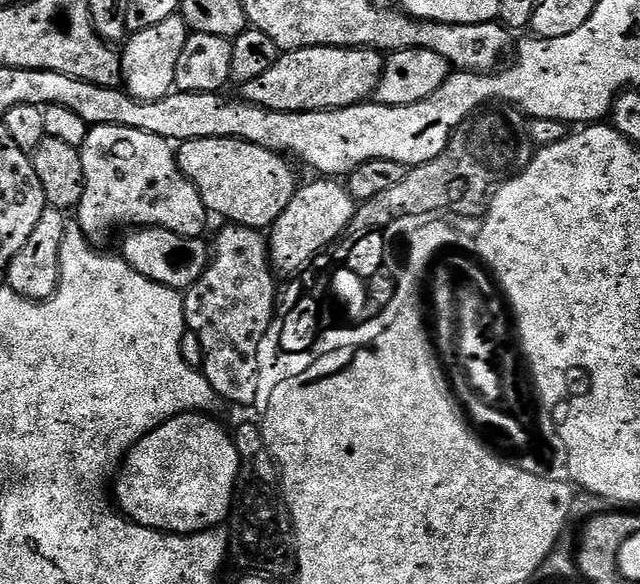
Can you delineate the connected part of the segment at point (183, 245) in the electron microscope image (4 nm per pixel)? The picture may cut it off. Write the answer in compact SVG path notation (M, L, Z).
M135 228L126 231L124 236L125 241L121 244L120 255L133 267L133 271L143 274L143 278L151 282L159 282L168 288L189 289L205 273L205 267L211 259L210 245L204 244L204 239L201 238L186 238L162 228Z

